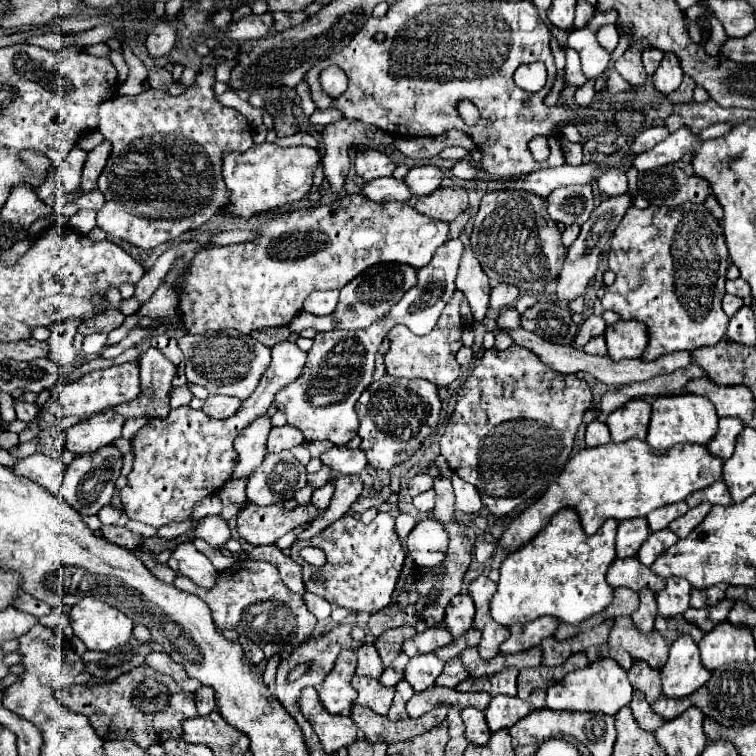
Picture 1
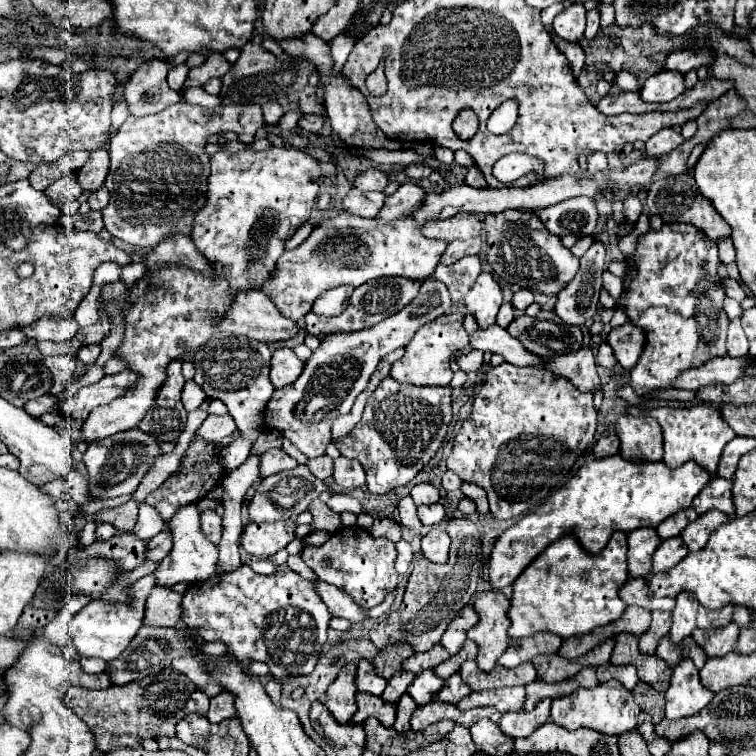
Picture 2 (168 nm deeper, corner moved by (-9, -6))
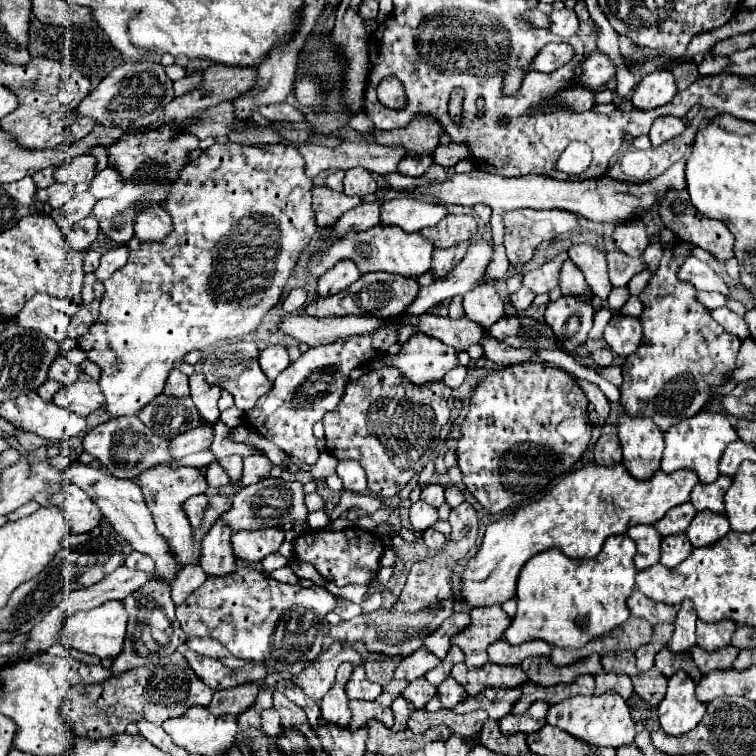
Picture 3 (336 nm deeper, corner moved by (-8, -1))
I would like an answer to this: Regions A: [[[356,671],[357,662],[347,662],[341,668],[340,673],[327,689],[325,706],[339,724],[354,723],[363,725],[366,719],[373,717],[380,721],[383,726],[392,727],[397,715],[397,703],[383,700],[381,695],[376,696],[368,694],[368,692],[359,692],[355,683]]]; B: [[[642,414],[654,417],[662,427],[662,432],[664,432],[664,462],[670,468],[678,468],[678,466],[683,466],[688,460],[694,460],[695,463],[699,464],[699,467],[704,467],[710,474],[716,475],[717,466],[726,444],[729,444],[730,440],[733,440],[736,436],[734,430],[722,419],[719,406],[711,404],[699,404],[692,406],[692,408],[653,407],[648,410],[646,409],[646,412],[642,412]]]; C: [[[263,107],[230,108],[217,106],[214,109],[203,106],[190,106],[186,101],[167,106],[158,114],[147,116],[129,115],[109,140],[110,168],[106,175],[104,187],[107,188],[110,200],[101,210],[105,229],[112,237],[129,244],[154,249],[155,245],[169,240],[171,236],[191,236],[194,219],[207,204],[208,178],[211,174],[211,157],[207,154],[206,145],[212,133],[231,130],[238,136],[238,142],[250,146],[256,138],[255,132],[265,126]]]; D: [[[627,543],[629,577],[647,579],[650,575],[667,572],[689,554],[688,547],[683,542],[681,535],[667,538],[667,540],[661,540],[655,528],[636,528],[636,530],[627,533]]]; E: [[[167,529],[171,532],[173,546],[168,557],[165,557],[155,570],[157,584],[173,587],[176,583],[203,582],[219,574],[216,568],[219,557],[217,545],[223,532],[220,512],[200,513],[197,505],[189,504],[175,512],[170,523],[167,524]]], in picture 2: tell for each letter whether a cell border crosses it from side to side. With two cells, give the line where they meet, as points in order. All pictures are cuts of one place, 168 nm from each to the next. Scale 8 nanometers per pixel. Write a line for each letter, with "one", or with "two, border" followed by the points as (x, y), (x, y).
A: two, border (358, 690), (355, 695), (356, 710), (350, 718), (351, 722)
B: one
C: one
D: two, border (661, 540), (653, 551), (651, 574)
E: two, border (201, 513), (199, 515), (201, 532), (216, 545)

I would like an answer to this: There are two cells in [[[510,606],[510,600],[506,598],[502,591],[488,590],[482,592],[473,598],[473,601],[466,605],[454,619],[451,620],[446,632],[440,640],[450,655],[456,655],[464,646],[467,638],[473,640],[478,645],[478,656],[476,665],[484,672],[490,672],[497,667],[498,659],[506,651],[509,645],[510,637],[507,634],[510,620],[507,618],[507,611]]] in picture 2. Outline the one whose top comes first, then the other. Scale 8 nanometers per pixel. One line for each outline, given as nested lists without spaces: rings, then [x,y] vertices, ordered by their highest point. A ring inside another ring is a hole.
[[[488,590],[475,595],[471,603],[478,614],[479,622],[468,630],[467,638],[478,645],[478,656],[475,659],[478,668],[490,672],[498,666],[498,659],[511,640],[507,634],[510,600],[502,591]]]
[[[472,603],[466,605],[454,619],[451,620],[446,632],[440,640],[440,645],[443,646],[450,655],[456,655],[464,646],[467,640],[467,633],[470,628],[478,624],[479,617],[474,610]]]

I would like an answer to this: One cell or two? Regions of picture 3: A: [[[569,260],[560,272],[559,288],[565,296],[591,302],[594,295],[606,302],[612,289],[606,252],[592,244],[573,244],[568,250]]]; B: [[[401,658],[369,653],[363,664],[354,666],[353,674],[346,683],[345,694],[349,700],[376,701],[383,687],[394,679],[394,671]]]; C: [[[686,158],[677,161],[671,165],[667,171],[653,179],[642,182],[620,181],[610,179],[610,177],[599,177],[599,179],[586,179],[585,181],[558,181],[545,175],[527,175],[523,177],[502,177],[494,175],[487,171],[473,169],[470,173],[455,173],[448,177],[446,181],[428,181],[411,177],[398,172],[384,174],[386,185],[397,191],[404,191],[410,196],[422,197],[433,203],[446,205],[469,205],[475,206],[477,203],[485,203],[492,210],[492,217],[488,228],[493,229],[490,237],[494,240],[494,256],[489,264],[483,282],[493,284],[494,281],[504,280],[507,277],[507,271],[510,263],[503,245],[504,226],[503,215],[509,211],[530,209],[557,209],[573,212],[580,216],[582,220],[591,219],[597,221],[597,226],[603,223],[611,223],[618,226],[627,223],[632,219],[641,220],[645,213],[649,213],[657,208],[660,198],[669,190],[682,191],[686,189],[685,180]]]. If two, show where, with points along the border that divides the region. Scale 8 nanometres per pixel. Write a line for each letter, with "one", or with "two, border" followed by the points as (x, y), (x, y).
A: two, border (569, 259), (581, 271), (593, 295)
B: two, border (361, 665), (366, 677), (381, 688)
C: one

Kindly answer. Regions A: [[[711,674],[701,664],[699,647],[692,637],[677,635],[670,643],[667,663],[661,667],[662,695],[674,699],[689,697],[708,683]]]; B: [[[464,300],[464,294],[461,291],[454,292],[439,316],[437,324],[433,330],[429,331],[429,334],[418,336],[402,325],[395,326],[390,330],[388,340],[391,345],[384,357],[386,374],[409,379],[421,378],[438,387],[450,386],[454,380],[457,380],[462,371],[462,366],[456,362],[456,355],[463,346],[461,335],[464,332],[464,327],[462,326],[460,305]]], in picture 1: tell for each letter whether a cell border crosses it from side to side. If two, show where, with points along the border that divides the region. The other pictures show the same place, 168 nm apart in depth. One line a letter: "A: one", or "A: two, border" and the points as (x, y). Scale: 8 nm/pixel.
A: one
B: one

